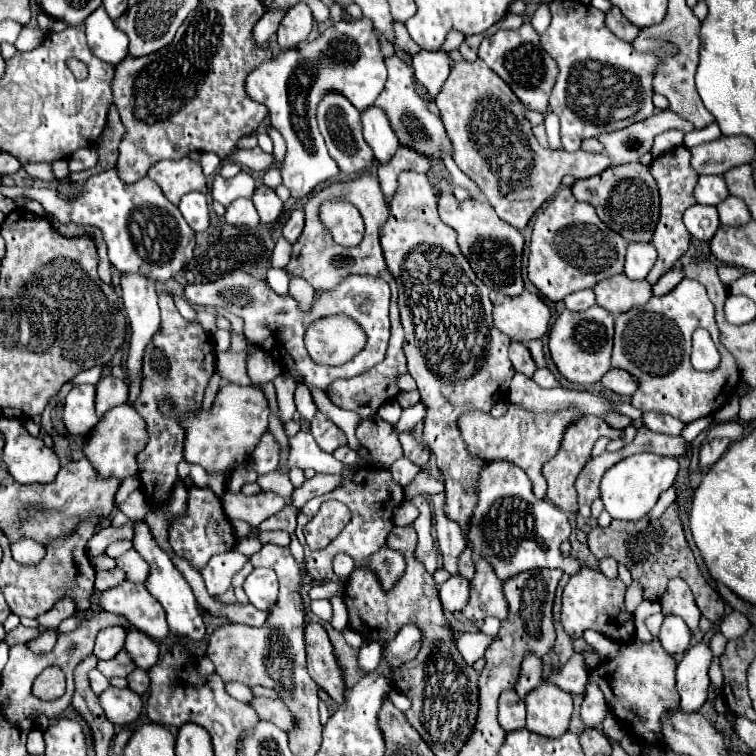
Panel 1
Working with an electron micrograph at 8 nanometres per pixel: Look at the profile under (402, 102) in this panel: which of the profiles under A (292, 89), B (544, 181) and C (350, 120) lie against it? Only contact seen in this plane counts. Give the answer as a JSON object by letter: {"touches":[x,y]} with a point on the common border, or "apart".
{"A":{"touches":[385,80]},"B":{"touches":[447,135]},"C":"apart"}

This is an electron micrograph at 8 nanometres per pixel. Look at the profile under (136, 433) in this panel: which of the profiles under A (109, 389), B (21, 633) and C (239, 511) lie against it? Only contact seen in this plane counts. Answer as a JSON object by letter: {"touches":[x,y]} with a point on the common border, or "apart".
{"A":{"touches":[111,408]},"B":"apart","C":"apart"}

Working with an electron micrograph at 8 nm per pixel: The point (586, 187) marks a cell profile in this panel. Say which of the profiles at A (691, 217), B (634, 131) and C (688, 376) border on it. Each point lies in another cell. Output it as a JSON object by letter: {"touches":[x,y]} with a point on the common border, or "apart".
{"A":"apart","B":{"touches":[626,163]},"C":"apart"}

